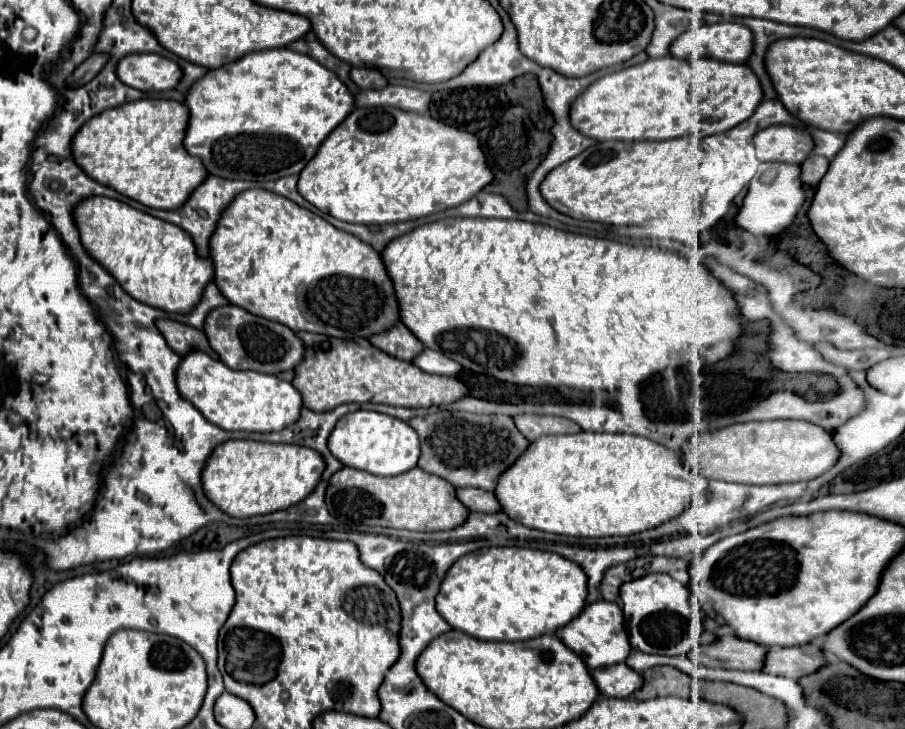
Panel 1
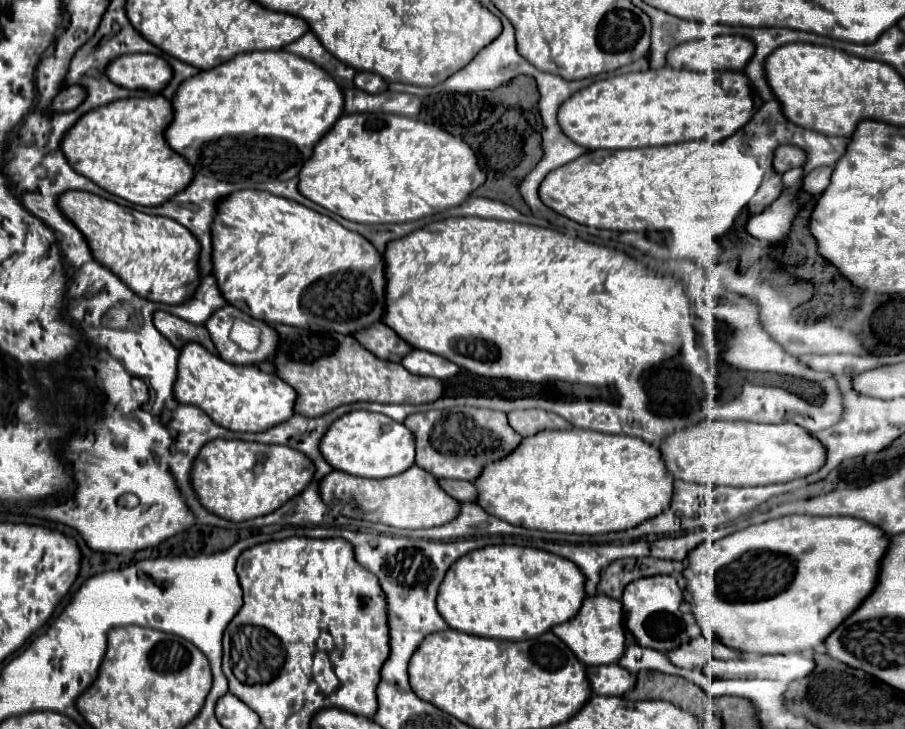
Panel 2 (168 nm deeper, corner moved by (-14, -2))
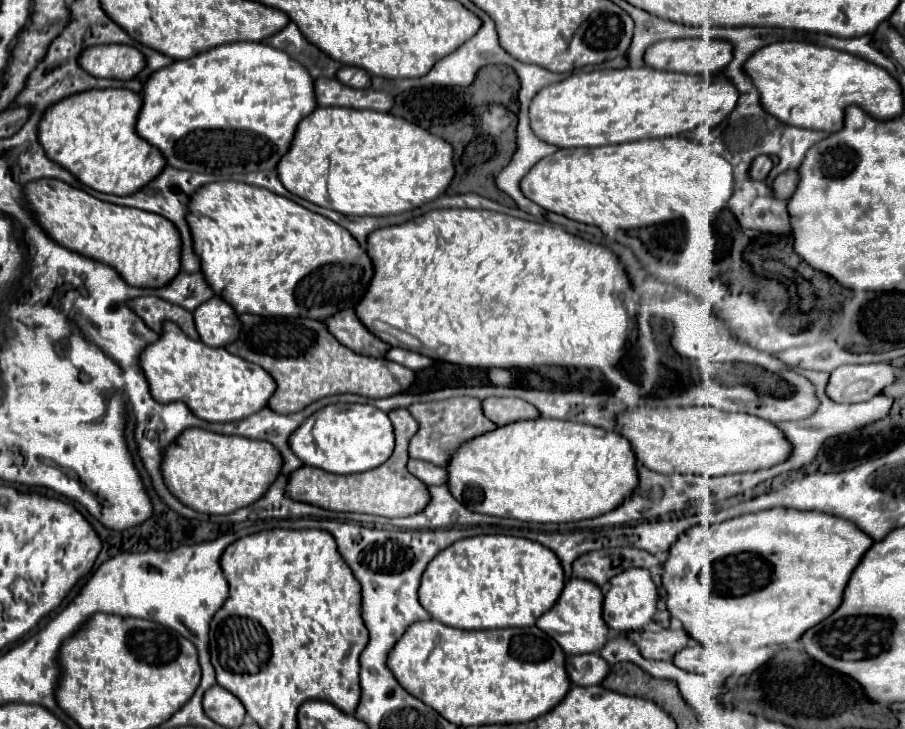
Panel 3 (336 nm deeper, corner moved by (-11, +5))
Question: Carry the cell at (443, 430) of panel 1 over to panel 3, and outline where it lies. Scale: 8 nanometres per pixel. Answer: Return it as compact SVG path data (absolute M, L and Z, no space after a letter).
M456 396L456 398L438 400L438 402L418 402L418 404L412 404L408 410L418 422L418 432L410 438L408 454L410 458L426 460L436 466L444 466L450 452L458 448L462 442L496 428L496 424L492 424L482 414L480 400L470 398L470 396Z

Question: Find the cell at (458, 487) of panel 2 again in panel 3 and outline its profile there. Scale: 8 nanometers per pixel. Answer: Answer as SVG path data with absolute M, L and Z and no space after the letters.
M408 460L408 472L414 474L418 480L422 480L424 484L446 484L446 470L442 466L434 466L428 464L424 460Z

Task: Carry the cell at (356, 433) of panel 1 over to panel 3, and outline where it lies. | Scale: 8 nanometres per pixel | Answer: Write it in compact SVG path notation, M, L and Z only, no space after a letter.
M328 404L290 434L288 446L304 466L332 474L356 474L388 460L394 450L394 430L388 414L370 404Z

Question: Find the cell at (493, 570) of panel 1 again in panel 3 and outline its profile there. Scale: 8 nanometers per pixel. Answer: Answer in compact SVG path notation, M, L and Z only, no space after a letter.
M472 536L444 548L420 578L418 600L438 622L462 630L532 626L558 600L564 570L546 546L516 536Z

